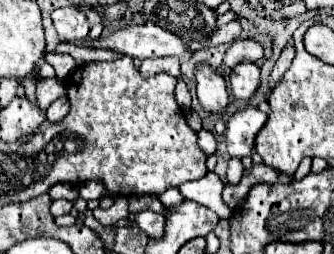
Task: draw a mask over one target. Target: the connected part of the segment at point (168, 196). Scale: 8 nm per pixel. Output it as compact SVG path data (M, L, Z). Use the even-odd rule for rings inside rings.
M170 188L159 195L160 201L165 206L178 205L182 203L185 198L180 194L178 188Z

